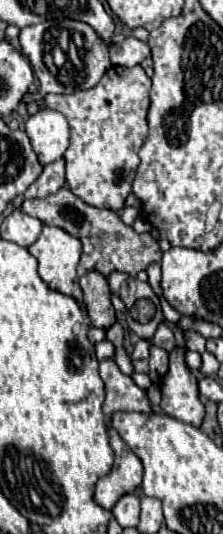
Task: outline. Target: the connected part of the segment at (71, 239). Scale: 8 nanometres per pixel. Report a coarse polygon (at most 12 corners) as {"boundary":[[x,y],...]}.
{"boundary":[[43,226],[27,248],[51,290],[75,298],[85,314],[75,272],[81,244]]}

